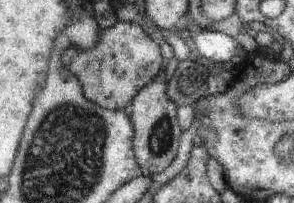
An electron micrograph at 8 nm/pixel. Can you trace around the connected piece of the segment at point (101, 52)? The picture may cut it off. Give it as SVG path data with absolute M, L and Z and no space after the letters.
M122 21L100 31L100 40L94 50L67 48L64 52L64 66L79 78L84 94L101 107L117 111L128 111L140 90L150 82L156 82L165 63L162 48L144 32L142 26Z

